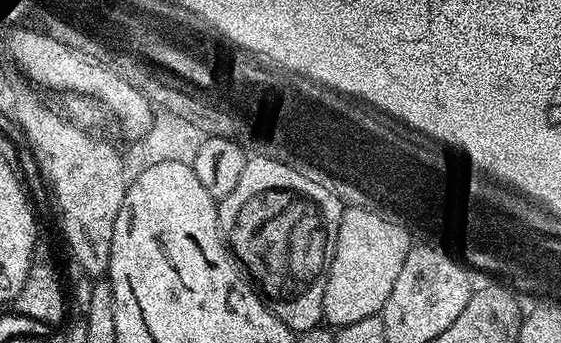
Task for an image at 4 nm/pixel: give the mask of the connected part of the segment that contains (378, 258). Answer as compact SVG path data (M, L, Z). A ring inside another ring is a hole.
M345 209L322 296L323 321L329 327L358 324L358 320L377 317L383 311L386 300L390 300L394 280L398 280L398 272L402 272L402 264L406 264L406 256L412 251L414 239L411 236L399 221L377 213L375 209Z

